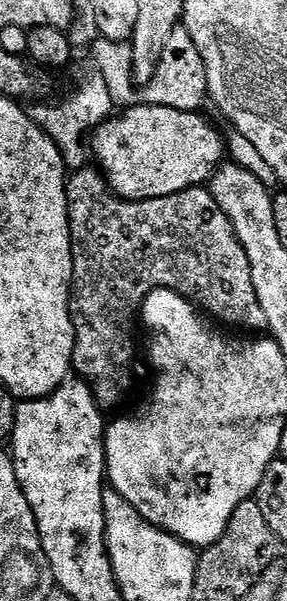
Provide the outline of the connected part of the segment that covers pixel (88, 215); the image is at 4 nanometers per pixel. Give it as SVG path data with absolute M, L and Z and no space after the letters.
M83 168L75 171L65 181L64 197L66 199L66 225L70 239L70 322L74 327L74 341L72 344L72 370L75 371L89 389L92 390L92 397L101 407L116 406L120 402L120 385L124 382L124 373L128 370L128 365L132 362L132 330L128 327L128 321L134 318L134 311L143 303L145 296L151 290L173 290L176 294L183 294L189 299L196 300L199 294L203 306L206 308L209 319L217 318L220 322L240 322L248 314L248 306L253 305L253 292L251 286L251 272L248 270L247 258L235 238L228 220L220 214L216 206L213 205L210 194L202 188L183 190L170 196L161 198L147 198L144 202L130 202L121 200L113 196L107 183L91 168Z

